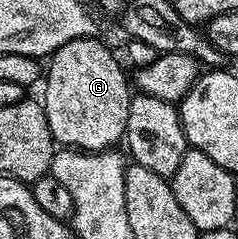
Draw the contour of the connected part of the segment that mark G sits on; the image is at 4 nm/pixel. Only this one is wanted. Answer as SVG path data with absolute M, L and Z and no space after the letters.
M98 37L69 40L69 44L61 44L61 48L57 48L46 63L41 101L45 116L49 120L51 137L60 147L98 152L110 150L124 141L129 120L129 104L133 97L129 74L123 71L123 66L115 59L114 52L105 43L99 41Z

